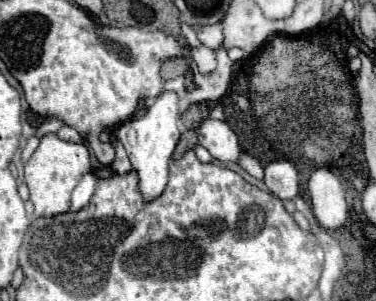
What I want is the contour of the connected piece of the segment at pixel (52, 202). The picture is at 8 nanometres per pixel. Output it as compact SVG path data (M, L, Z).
M47 134L41 138L39 148L33 152L29 162L25 164L25 184L31 194L31 202L35 206L35 218L57 216L69 212L71 194L79 180L91 170L89 150L83 144L71 144L59 140L55 134Z

